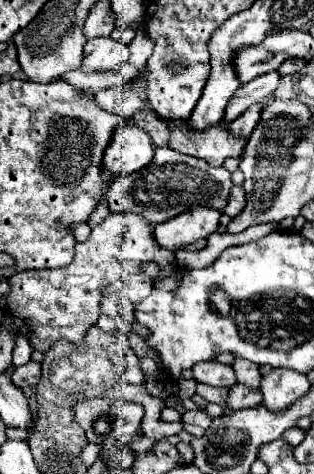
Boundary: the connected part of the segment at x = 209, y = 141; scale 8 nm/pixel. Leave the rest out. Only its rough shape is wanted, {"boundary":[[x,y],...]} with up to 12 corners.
{"boundary":[[168,124],[170,148],[222,166],[242,154],[242,144],[226,128],[192,132]]}

